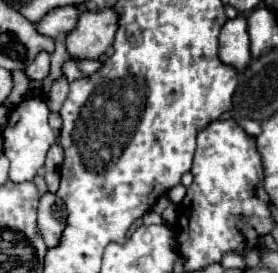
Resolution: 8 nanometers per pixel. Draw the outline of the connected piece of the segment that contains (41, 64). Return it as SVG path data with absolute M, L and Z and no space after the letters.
M37 53L37 57L33 59L33 69L29 69L29 73L33 77L45 77L49 71L49 53Z

